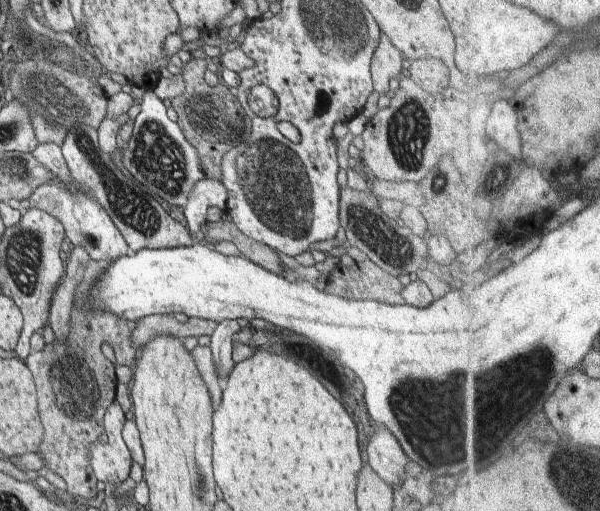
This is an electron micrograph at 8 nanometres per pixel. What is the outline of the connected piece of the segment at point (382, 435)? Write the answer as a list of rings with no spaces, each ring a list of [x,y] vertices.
[[[377,426],[367,445],[368,463],[381,479],[395,489],[405,481],[405,466],[410,460],[389,429]]]

